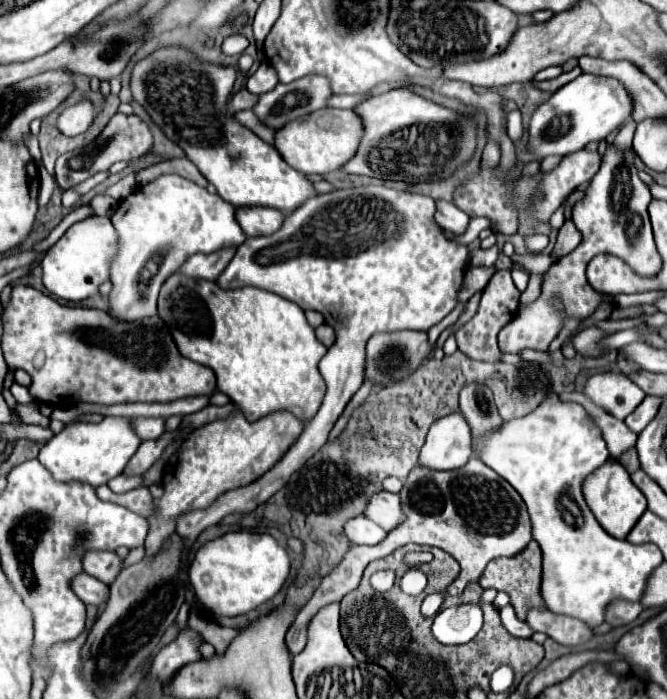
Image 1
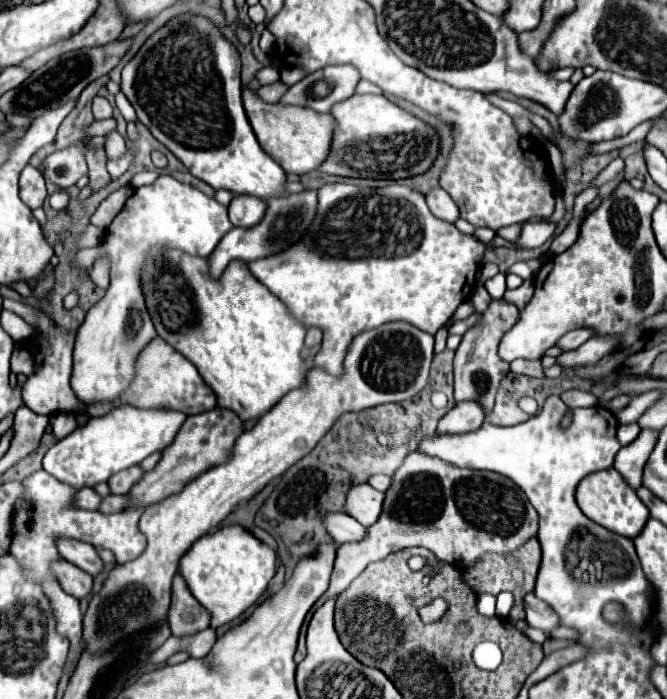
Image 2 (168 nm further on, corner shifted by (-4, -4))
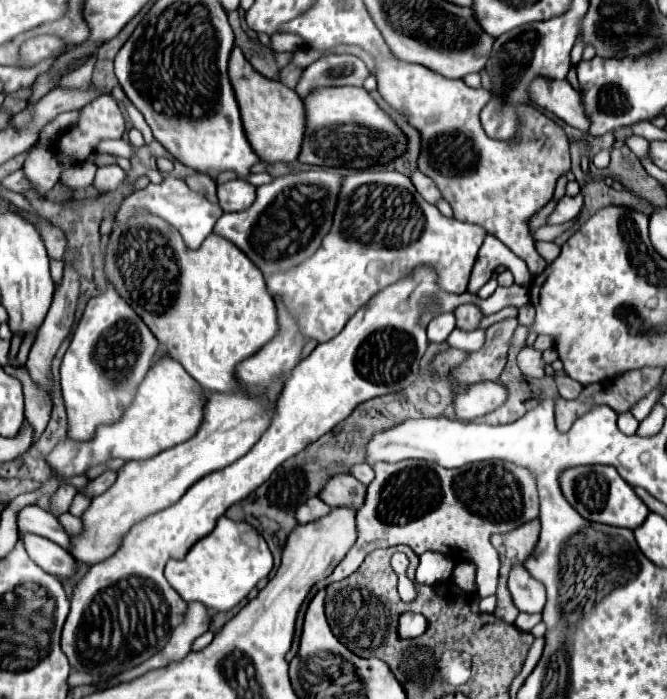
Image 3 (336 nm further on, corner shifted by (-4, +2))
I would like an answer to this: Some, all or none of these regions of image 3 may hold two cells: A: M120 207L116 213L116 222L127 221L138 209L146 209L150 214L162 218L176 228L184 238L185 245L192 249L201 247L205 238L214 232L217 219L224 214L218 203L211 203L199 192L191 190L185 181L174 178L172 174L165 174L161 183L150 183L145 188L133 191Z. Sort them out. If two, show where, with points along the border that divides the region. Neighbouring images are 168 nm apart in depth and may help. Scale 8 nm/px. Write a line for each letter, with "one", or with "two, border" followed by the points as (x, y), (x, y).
A: one

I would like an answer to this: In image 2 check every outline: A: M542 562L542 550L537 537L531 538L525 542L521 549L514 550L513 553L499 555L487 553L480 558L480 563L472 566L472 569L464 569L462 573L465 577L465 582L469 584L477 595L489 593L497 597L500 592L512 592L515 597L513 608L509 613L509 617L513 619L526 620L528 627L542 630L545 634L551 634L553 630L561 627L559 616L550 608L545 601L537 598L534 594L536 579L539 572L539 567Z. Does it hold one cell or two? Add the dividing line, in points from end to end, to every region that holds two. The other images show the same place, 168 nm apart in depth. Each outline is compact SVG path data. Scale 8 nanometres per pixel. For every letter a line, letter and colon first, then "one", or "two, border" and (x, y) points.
A: two, border (533, 593), (530, 592), (523, 599), (525, 618)

